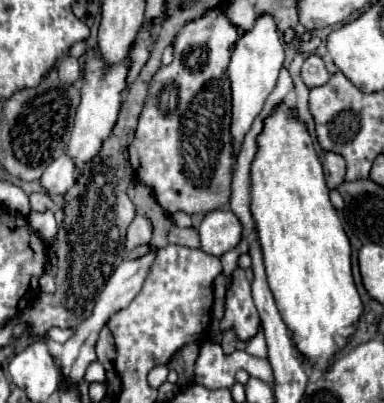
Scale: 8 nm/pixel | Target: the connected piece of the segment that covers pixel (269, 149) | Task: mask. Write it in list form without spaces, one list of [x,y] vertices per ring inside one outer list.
[[[284,102],[264,118],[262,132],[256,136],[250,196],[250,212],[276,306],[292,332],[294,346],[312,362],[312,368],[324,370],[332,354],[342,350],[354,334],[362,300],[352,280],[350,241],[330,204],[308,126]]]

